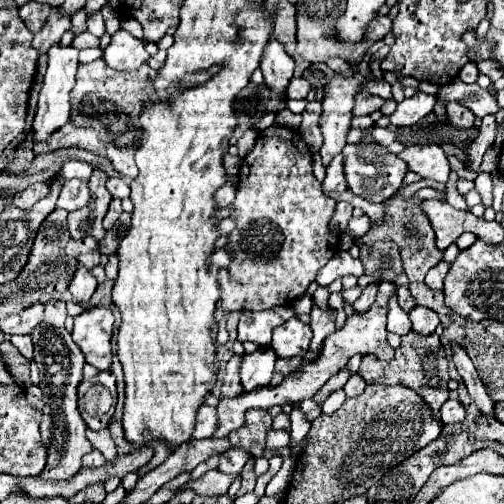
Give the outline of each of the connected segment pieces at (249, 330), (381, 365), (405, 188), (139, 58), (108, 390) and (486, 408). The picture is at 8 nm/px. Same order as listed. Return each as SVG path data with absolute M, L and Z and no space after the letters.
M242 310L238 322L238 340L240 342L250 340L258 346L268 346L272 330L282 322L284 320L274 310L260 310L260 312Z
M408 332L406 336L402 336L402 346L396 350L394 360L384 362L374 360L374 356L364 356L358 374L366 384L402 384L412 388L430 404L434 418L438 418L438 408L448 400L448 360L438 334L418 336L416 332Z
M422 179L418 182L412 183L410 185L403 185L398 190L396 195L407 198L407 197L414 195L418 190L420 190L421 188L424 188L424 187L430 187L430 188L436 189L440 192L443 192L445 194L447 192L445 184L438 183L438 182L436 182L434 180L430 180L430 179Z
M118 30L104 50L104 62L114 70L136 70L148 60L142 40L126 30Z
M110 370L78 384L78 412L90 430L108 428L116 406L116 378Z
M454 344L454 364L456 364L456 370L462 376L470 396L480 406L480 410L486 412L488 416L494 416L494 402L488 398L488 392L486 392L486 388L484 388L484 384L476 372L472 360L468 358L468 354L462 348L456 348L456 344Z

